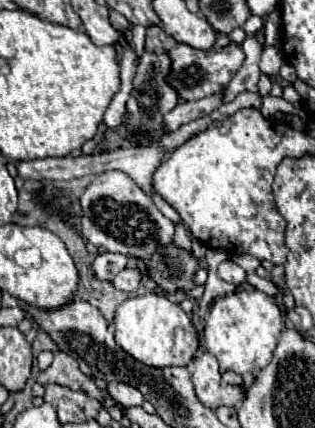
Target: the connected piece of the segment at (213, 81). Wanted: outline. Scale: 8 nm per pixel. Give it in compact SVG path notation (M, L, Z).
M158 25L146 27L144 49L146 51L164 51L164 53L170 55L172 65L170 65L170 73L168 73L166 81L184 101L196 101L196 99L202 99L202 97L208 97L208 95L222 93L224 87L228 85L228 81L236 75L236 71L244 63L244 51L234 41L230 41L226 47L210 47L206 51L198 51L198 49L186 45L186 43L174 41Z

